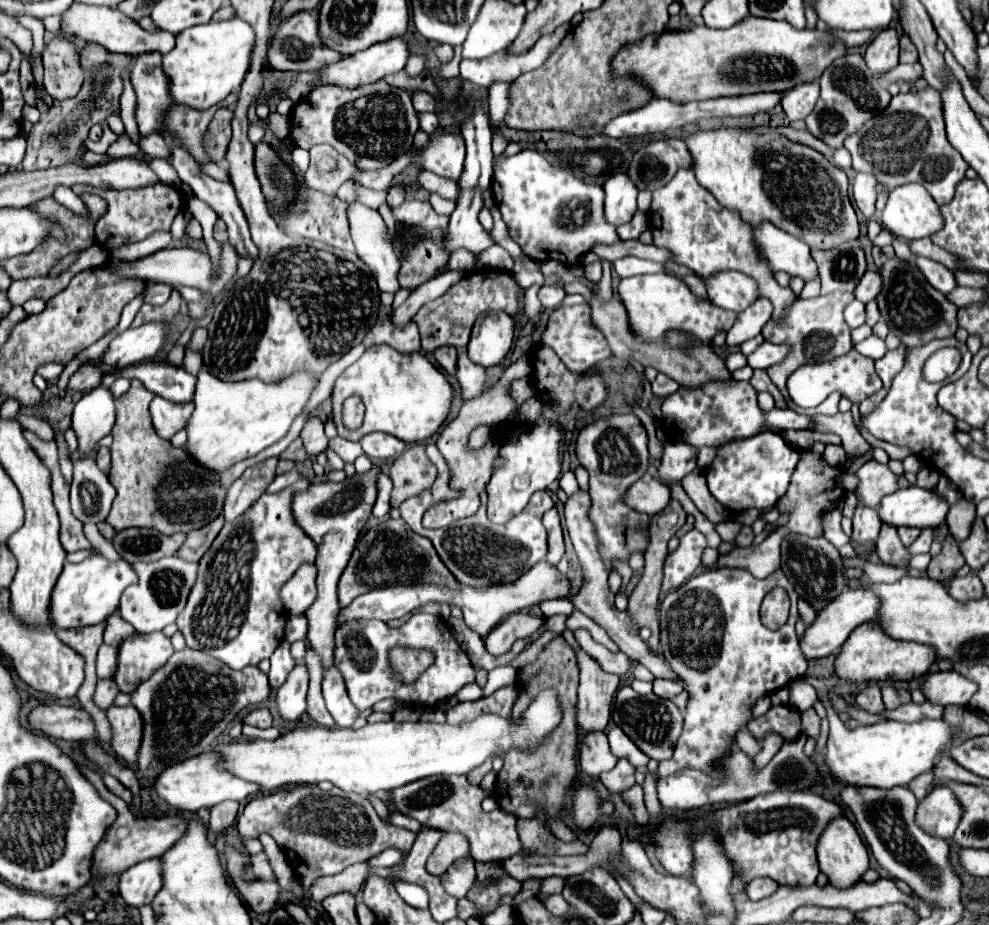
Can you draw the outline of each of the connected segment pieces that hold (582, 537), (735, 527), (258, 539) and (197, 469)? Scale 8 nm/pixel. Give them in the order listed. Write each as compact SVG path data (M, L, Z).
M578 492L576 496L568 498L566 502L566 508L564 508L564 516L566 516L566 528L568 528L568 534L570 534L570 540L574 544L574 550L576 550L576 556L580 560L580 566L582 566L582 572L584 572L584 582L578 590L578 594L574 596L568 596L568 600L572 600L572 604L584 612L586 616L590 616L596 624L600 624L608 636L618 644L618 648L628 654L634 662L640 662L642 666L646 666L656 678L666 678L666 680L678 680L678 676L672 672L672 668L668 668L668 662L664 658L660 658L654 650L648 648L648 644L640 638L640 628L636 628L636 622L628 616L628 612L620 612L616 606L614 606L614 594L610 592L608 588L608 574L610 570L606 568L600 552L598 552L598 536L596 536L596 528L588 516L590 512L590 496L588 492Z
M722 522L716 524L716 532L725 541L732 543L740 530L738 522Z
M302 478L294 486L278 492L278 494L264 494L248 512L244 512L240 518L236 518L230 524L224 524L220 534L216 536L210 550L200 560L198 568L198 580L188 596L188 604L178 616L176 624L180 632L186 638L186 646L206 652L220 662L228 664L232 670L242 670L246 666L258 666L262 660L270 658L272 652L278 648L282 636L284 636L284 622L286 614L280 604L280 588L282 584L296 572L296 568L304 562L314 562L316 558L316 546L314 542L304 536L302 528L296 528L298 524L292 520L290 502L292 494L298 490L306 490L308 482Z
M132 380L130 390L116 398L116 424L112 428L114 442L110 446L112 470L108 476L118 494L106 522L118 532L130 526L156 528L162 534L190 532L210 524L222 514L228 490L222 488L218 472L202 468L186 448L174 448L154 432L148 412L152 398L154 394L144 388L140 380Z

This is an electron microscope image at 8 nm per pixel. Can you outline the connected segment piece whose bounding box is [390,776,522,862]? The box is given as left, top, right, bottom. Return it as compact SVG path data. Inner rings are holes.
M430 776L412 784L400 786L390 792L390 804L394 812L418 820L422 826L436 828L440 832L460 832L470 842L470 854L476 862L498 862L514 856L522 850L522 842L516 834L516 818L506 812L484 812L478 796L484 796L480 788L472 788L466 776Z

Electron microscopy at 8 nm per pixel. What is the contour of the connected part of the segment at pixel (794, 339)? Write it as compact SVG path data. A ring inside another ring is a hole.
M832 292L832 294L826 294L826 296L818 296L818 298L812 298L812 300L802 300L798 298L796 302L792 302L784 316L774 322L770 320L764 328L762 328L762 336L764 340L772 342L772 344L786 344L790 346L790 352L788 356L780 362L780 364L774 364L770 366L766 372L770 376L770 380L778 386L778 390L782 392L782 396L786 398L786 404L790 410L798 412L798 414L806 414L806 416L812 416L812 414L826 414L826 416L834 416L838 412L838 400L840 400L840 394L834 392L828 396L828 400L824 400L820 406L816 408L810 408L810 410L804 410L796 404L792 404L792 398L788 396L786 392L786 380L788 376L800 368L800 366L806 366L806 364L820 364L820 362L828 362L828 360L834 360L834 356L844 356L846 352L852 350L852 342L850 342L850 328L848 324L844 322L844 316L842 316L842 310L844 306L854 298L852 292Z

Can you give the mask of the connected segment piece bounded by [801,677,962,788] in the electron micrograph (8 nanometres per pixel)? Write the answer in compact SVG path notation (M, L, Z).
M802 677L801 681L815 687L819 701L828 712L829 736L828 746L826 746L828 748L826 764L836 776L836 780L844 784L878 786L878 788L906 786L916 776L930 772L944 752L948 752L954 744L960 744L958 738L962 730L946 722L944 718L920 720L912 724L886 720L872 726L858 726L856 730L848 730L828 699L826 685L812 677Z

